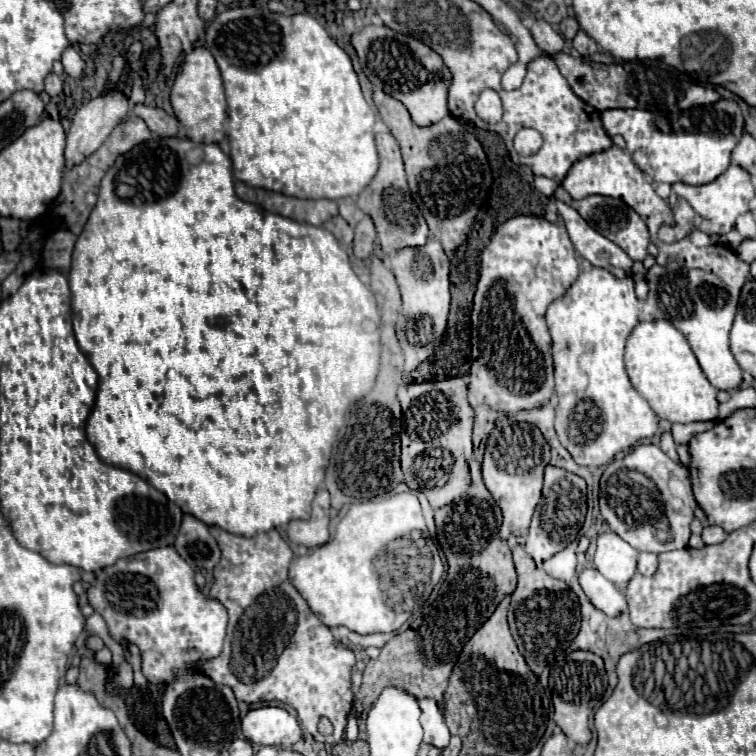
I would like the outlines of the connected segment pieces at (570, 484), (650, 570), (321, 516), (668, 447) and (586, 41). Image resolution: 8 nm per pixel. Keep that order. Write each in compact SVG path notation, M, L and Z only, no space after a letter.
M548 466L544 474L544 490L542 490L542 514L534 518L530 532L526 536L526 552L534 558L536 564L542 564L550 556L562 552L568 544L578 538L578 516L580 528L586 518L586 482L562 468Z
M642 552L638 558L638 572L642 576L652 576L656 572L656 568L658 568L658 558L654 554Z
M314 506L310 520L292 520L286 530L288 538L294 544L302 544L306 548L314 548L328 542L328 508Z
M662 434L660 448L662 448L662 450L664 450L672 460L678 460L678 454L676 454L676 442L674 442L672 434Z
M580 30L580 32L576 34L576 38L574 38L574 48L578 50L580 56L588 58L588 56L592 56L592 54L598 50L598 44L596 44L590 36L586 36L586 34Z

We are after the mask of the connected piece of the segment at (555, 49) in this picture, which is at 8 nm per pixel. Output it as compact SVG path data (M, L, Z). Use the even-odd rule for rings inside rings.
M536 20L530 28L534 42L538 44L538 48L550 56L558 54L560 50L564 50L564 38L560 32L554 30L554 26L550 26L544 20Z

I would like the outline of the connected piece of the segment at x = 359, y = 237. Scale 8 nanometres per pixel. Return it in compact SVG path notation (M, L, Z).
M364 216L358 226L356 226L356 236L354 236L354 256L366 260L372 250L374 250L374 240L376 240L376 230L374 222L370 216Z

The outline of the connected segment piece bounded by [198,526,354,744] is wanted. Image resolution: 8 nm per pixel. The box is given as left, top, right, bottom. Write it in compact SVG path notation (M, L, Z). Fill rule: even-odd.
M210 526L212 536L220 544L222 560L214 568L214 584L210 588L208 598L218 600L228 610L228 634L224 640L224 650L220 656L212 660L204 660L198 666L198 672L204 672L216 684L226 684L234 690L238 702L260 704L260 702L282 702L292 706L298 712L300 724L318 740L328 744L338 744L344 738L346 720L352 712L352 690L350 690L350 674L354 666L352 650L338 648L334 644L334 636L328 626L324 626L308 608L306 600L292 586L288 578L288 566L294 558L288 544L280 538L276 530L256 534L252 538L234 536L216 526ZM320 718L328 718L334 726L330 736L322 736L318 732Z

